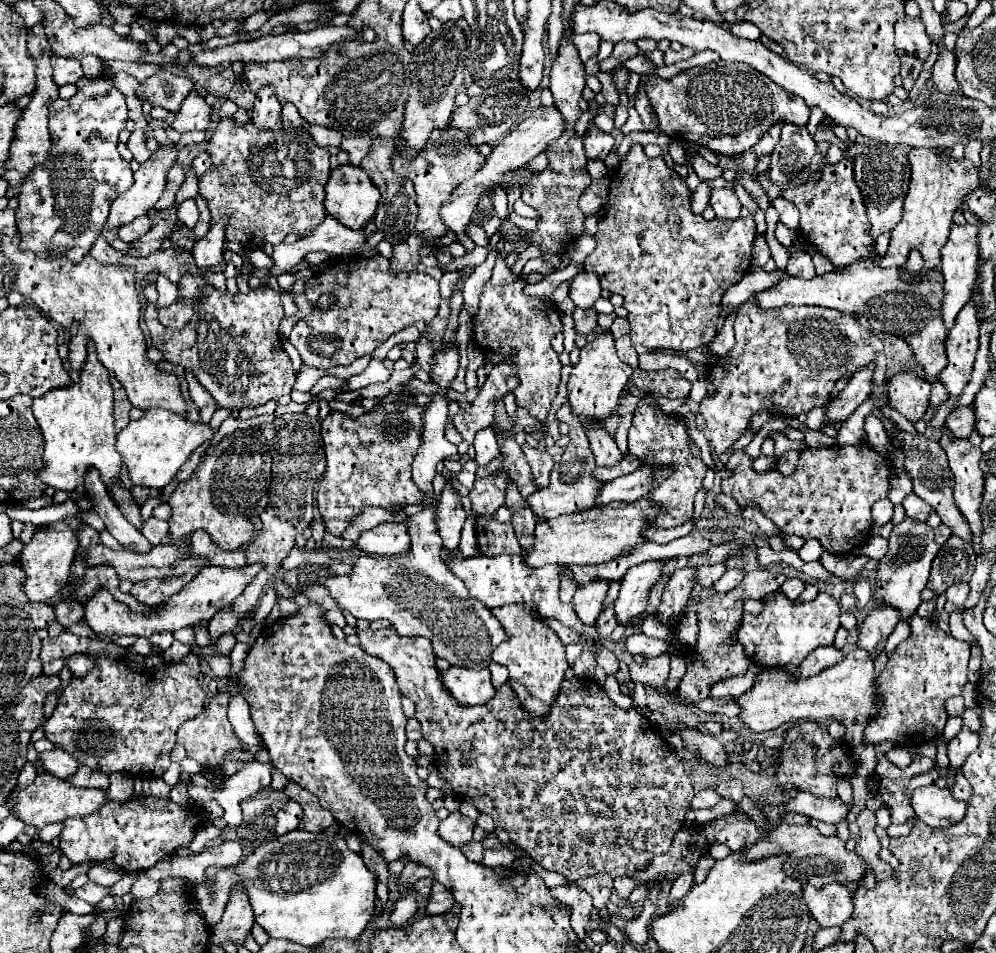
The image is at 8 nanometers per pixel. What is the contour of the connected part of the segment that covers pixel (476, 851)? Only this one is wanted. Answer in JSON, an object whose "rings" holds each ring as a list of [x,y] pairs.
{"rings":[[[476,840],[464,844],[464,846],[462,846],[462,852],[464,852],[464,856],[468,856],[468,858],[474,860],[474,862],[480,862],[480,860],[482,860],[482,844],[476,842]]]}

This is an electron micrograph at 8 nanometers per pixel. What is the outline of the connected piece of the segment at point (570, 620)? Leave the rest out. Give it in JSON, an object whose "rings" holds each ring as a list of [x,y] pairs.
{"rings":[[[448,554],[444,558],[444,564],[458,576],[464,580],[466,588],[470,590],[472,598],[480,600],[484,606],[488,608],[494,608],[494,606],[504,606],[504,604],[534,604],[538,608],[538,612],[544,616],[544,618],[556,618],[560,620],[564,626],[588,636],[588,638],[596,638],[598,636],[598,630],[596,626],[584,626],[580,622],[580,618],[576,618],[576,612],[572,610],[572,604],[564,604],[560,600],[560,578],[562,578],[562,572],[564,572],[564,566],[560,564],[548,564],[544,568],[532,568],[532,566],[524,566],[524,560],[522,556],[494,556],[494,558],[488,558],[488,556],[482,556],[482,554],[476,554],[476,556],[470,556],[470,558],[464,558],[460,554]]]}

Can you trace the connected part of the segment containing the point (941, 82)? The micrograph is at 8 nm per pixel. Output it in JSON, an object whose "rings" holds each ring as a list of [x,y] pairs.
{"rings":[[[940,42],[940,54],[938,54],[936,64],[932,66],[932,78],[938,86],[938,90],[944,92],[944,94],[958,90],[958,82],[954,78],[954,66],[956,66],[954,52],[948,52]]]}

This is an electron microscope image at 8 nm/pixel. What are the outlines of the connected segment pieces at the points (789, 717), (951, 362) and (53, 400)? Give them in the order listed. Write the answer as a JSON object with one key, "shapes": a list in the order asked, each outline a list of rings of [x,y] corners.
{"shapes":[[[[854,650],[844,658],[844,662],[830,666],[828,670],[814,674],[812,678],[802,678],[800,682],[792,682],[790,674],[782,668],[770,672],[764,670],[756,676],[754,686],[742,696],[734,698],[734,702],[740,706],[738,718],[754,732],[776,730],[778,726],[796,720],[822,722],[828,718],[836,718],[846,726],[844,740],[850,746],[858,746],[864,726],[868,726],[868,718],[874,718],[880,710],[876,698],[876,686],[878,680],[874,676],[872,658],[868,658],[864,650]]],[[[968,302],[946,338],[948,366],[940,372],[938,382],[948,390],[950,398],[958,398],[972,378],[978,352],[978,318],[972,302]]],[[[88,346],[88,362],[80,370],[78,384],[70,384],[60,390],[50,390],[48,394],[34,398],[32,410],[40,424],[46,448],[44,448],[44,468],[40,470],[40,480],[54,490],[72,492],[76,486],[84,484],[84,472],[96,468],[110,488],[120,474],[122,456],[116,452],[116,430],[112,416],[112,388],[108,380],[108,370],[100,366],[96,350]]]]}

